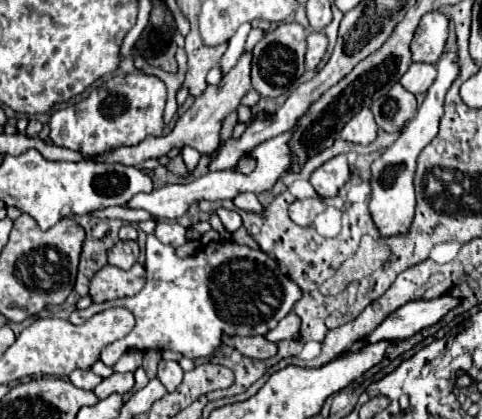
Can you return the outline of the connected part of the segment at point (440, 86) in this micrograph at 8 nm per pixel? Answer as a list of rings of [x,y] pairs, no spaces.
[[[453,51],[445,53],[437,61],[437,79],[429,87],[423,105],[419,107],[417,115],[411,119],[411,123],[401,131],[399,139],[385,149],[371,165],[371,199],[369,199],[369,213],[371,219],[379,231],[381,237],[393,237],[393,235],[405,235],[409,233],[409,227],[415,217],[415,187],[413,187],[413,177],[415,177],[415,167],[417,167],[417,157],[423,151],[427,143],[431,143],[439,131],[439,119],[443,115],[443,99],[455,77],[459,75],[459,65],[457,65],[457,55]]]

